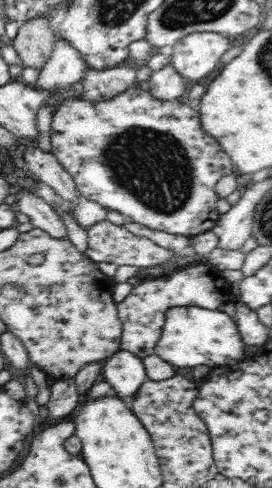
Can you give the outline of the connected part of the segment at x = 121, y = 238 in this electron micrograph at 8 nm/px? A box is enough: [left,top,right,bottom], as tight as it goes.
[84,220,175,267]

